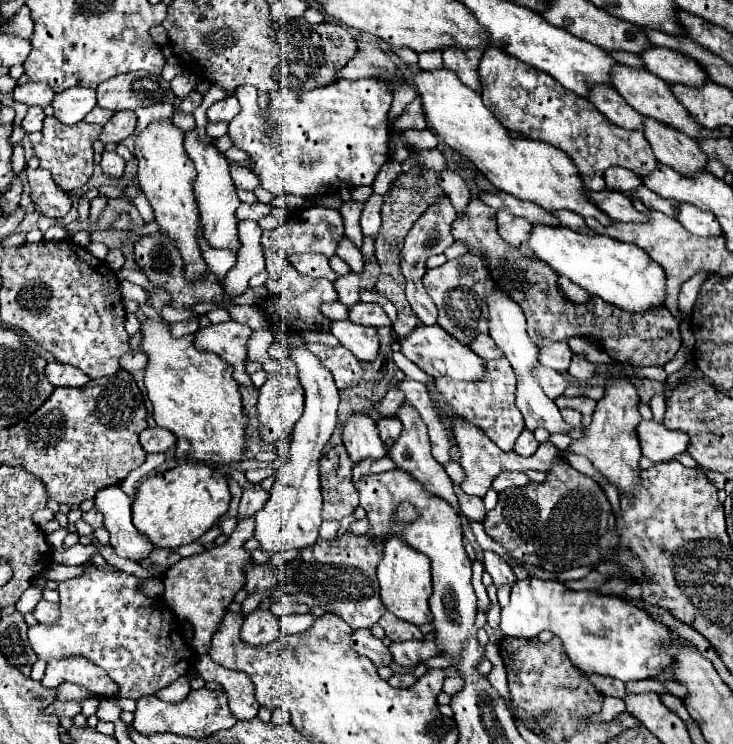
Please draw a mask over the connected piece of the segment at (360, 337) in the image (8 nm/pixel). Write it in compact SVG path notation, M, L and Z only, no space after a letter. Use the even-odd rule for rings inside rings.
M332 321L332 335L348 347L358 361L374 361L378 357L378 333L374 327L364 327L352 321Z

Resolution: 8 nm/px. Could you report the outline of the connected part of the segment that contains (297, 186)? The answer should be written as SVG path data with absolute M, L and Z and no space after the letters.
M356 79L356 81L336 81L326 87L312 89L308 93L292 93L286 89L270 91L270 121L260 119L258 115L258 89L240 87L236 89L236 99L240 101L242 111L230 121L228 135L234 147L246 151L254 167L252 171L260 177L260 187L268 189L274 195L332 195L342 187L360 187L372 185L380 167L388 161L388 111L392 103L392 93L384 83L376 79Z

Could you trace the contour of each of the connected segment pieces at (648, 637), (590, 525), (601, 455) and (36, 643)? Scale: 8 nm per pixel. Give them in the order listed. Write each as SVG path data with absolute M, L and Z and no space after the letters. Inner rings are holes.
M524 579L512 587L510 603L500 611L500 631L508 637L524 637L532 639L544 629L552 631L562 639L564 649L574 667L584 673L608 675L620 681L640 681L640 679L656 679L664 669L674 665L674 657L664 651L660 645L668 645L674 641L674 635L660 621L652 619L644 609L634 607L622 597L602 595L598 591L570 591L558 581L542 581L542 579Z
M564 457L556 461L558 463L552 463L550 471L546 471L544 483L504 489L498 495L496 509L486 515L484 529L522 565L562 573L572 567L604 561L604 557L612 553L612 545L616 545L616 531L614 513L602 487L570 467Z
M608 379L608 383L604 385L604 397L596 405L596 411L590 427L586 429L586 435L568 447L568 451L572 453L588 457L592 465L612 485L618 487L620 493L632 493L632 489L636 487L636 481L640 479L638 459L642 457L642 453L640 453L636 427L640 425L642 417L638 413L638 405L640 405L640 395L628 379Z
M92 565L84 577L59 583L61 615L52 625L34 625L28 629L30 645L36 655L44 661L66 659L72 655L86 657L88 661L102 667L112 681L118 683L120 697L140 699L154 695L158 689L174 683L178 677L188 675L196 663L196 653L184 639L184 627L180 619L160 599L152 599L140 591L140 579L122 571L102 571Z

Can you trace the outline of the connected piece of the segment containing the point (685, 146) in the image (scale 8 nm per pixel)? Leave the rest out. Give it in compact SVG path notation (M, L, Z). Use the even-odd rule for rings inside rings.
M646 117L644 135L650 141L658 163L672 167L684 177L692 177L694 173L706 169L706 153L700 149L698 141L686 137L684 133L678 133L676 129Z

